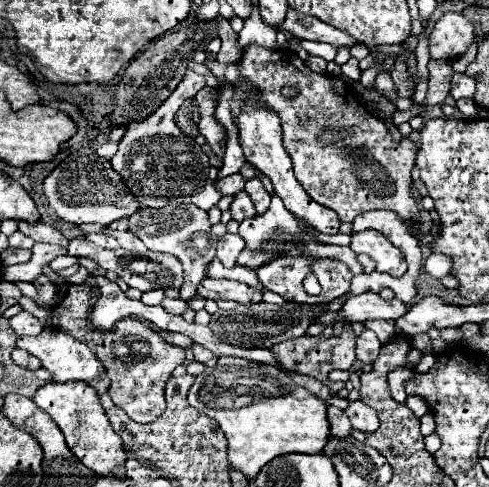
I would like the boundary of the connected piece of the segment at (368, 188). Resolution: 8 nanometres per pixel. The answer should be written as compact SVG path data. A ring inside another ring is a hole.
M248 45L244 47L244 55L240 61L242 61L246 81L250 81L254 89L260 91L264 105L274 113L278 113L282 121L284 147L292 159L294 175L298 183L304 187L304 191L310 195L310 199L336 211L340 221L344 223L352 223L358 211L390 209L390 211L396 211L406 225L410 223L420 225L416 219L418 207L410 195L410 169L414 167L416 145L408 137L402 143L394 143L386 125L378 117L362 109L356 97L350 97L350 91L346 91L346 85L340 77L310 71L308 65L294 51ZM284 85L296 85L300 89L300 95L296 99L284 99L280 93Z

